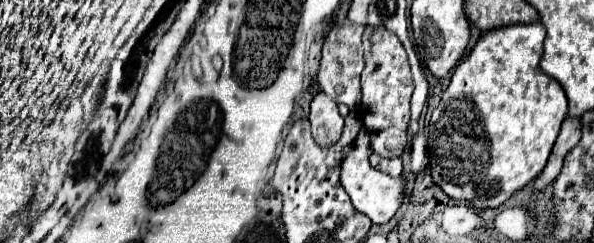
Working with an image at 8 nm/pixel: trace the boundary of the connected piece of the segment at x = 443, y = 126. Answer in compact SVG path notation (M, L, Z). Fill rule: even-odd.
M541 22L493 28L481 34L473 50L455 68L429 122L431 176L449 198L469 202L475 208L497 208L543 172L567 116L567 96L563 88L539 66L545 34Z

